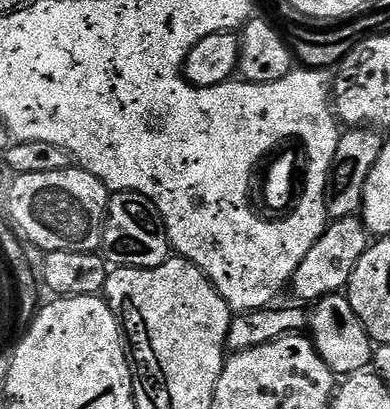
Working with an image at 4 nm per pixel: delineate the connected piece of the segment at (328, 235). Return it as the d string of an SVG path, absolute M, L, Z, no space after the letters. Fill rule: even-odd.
M360 215L348 216L332 221L329 227L311 246L311 251L303 262L299 262L299 270L291 281L291 292L301 300L316 302L325 296L331 296L348 289L351 274L355 274L355 266L359 266L359 258L368 250L371 243L369 231L365 228L365 222Z

